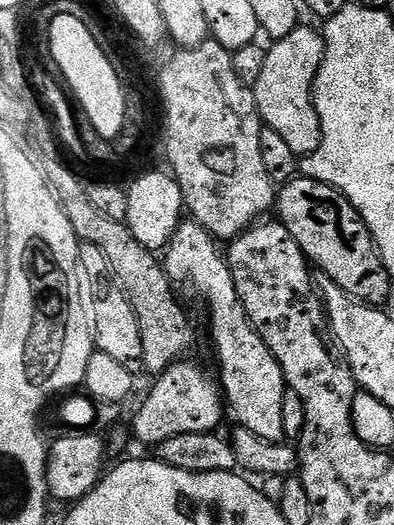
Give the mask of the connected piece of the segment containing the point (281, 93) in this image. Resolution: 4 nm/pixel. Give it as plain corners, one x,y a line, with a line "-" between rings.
306,26
295,28
291,34
285,34
285,38
274,41
267,48
265,67
261,70
261,78
253,86
255,104
259,108
259,119
266,127
277,130
281,138
299,156
304,157
313,154
317,146
321,146
321,118
317,118
315,109
315,79
321,70
321,62
325,58
325,46
322,31

